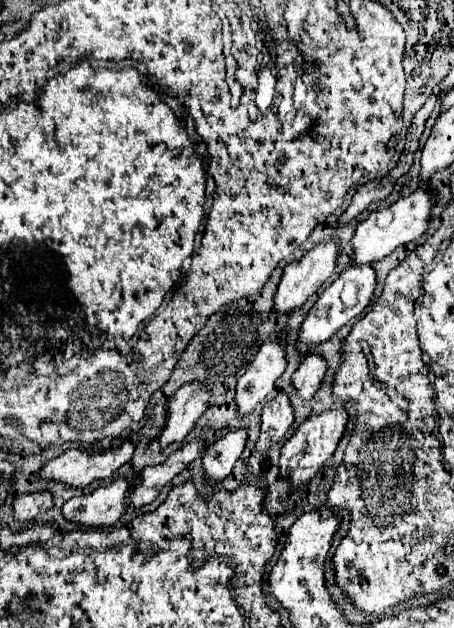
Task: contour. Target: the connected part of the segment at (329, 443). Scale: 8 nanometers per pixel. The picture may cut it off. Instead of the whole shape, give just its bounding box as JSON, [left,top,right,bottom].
[280,409,348,489]

